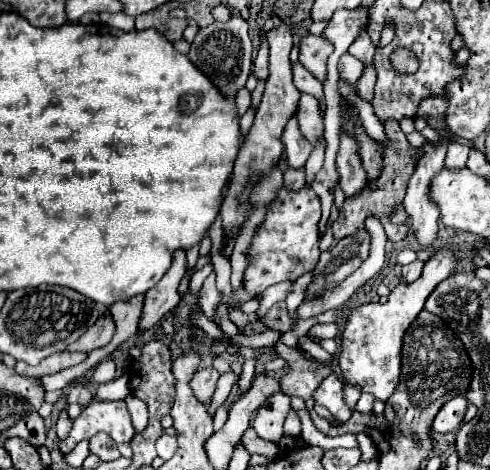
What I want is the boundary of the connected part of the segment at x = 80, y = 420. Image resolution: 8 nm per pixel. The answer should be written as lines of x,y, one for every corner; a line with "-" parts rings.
125,400
117,402
93,402
75,420
69,436
59,442
59,450
69,454
79,440
89,440
97,432
105,432
113,442
129,442
135,436
131,416

